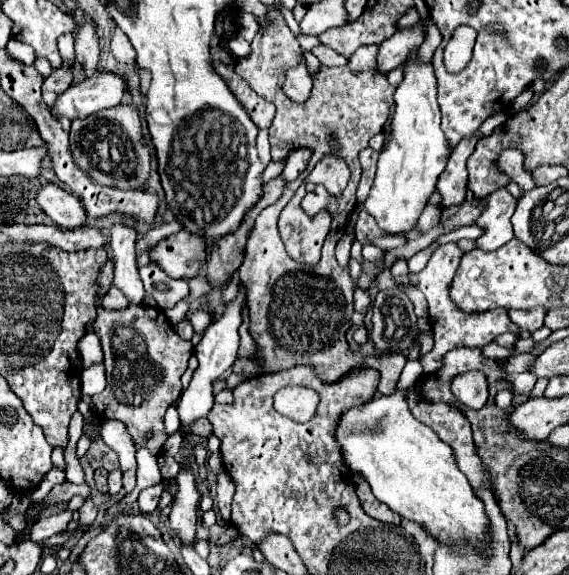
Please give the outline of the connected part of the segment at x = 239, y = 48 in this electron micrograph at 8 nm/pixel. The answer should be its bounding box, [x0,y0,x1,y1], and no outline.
[227,34,251,58]

